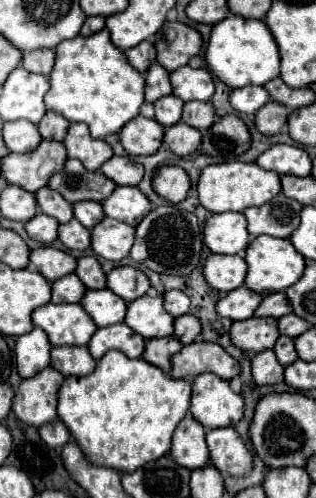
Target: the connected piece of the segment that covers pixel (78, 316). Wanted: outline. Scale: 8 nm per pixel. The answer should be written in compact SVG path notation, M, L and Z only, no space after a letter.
M45 303L31 313L31 319L49 335L51 345L87 345L97 329L77 303Z

